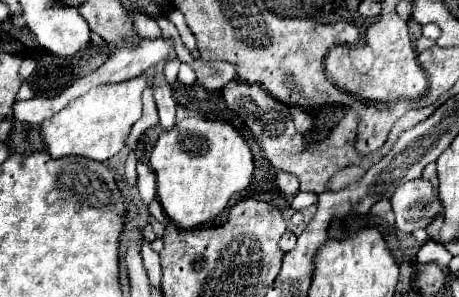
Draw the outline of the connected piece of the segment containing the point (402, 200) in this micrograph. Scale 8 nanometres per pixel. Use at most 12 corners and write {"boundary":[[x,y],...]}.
{"boundary":[[426,178],[402,182],[390,198],[400,232],[442,214]]}

